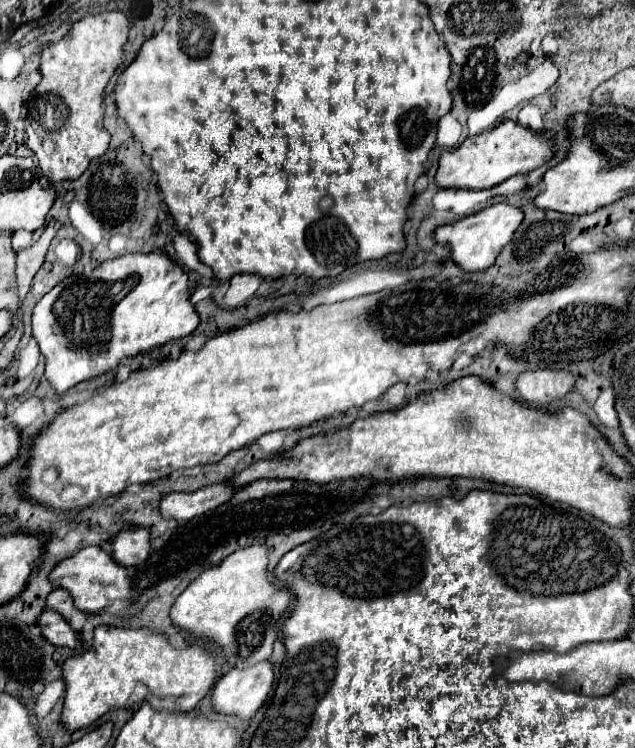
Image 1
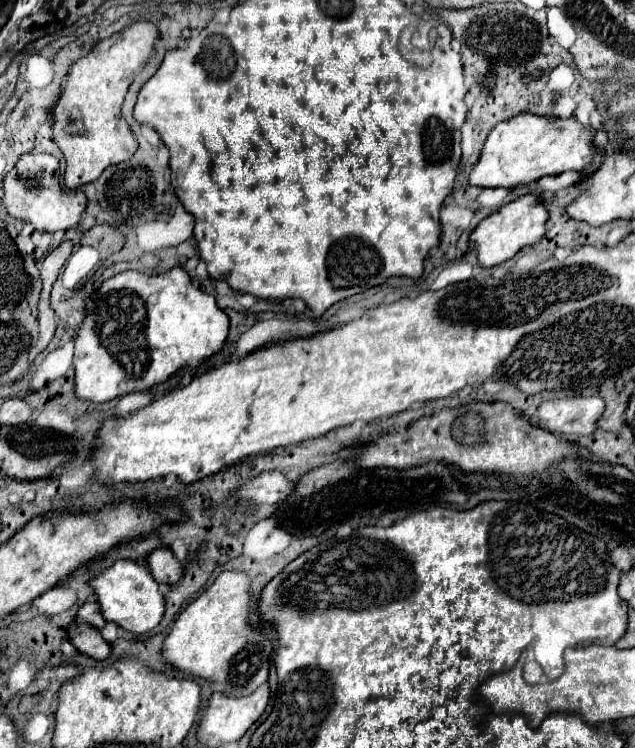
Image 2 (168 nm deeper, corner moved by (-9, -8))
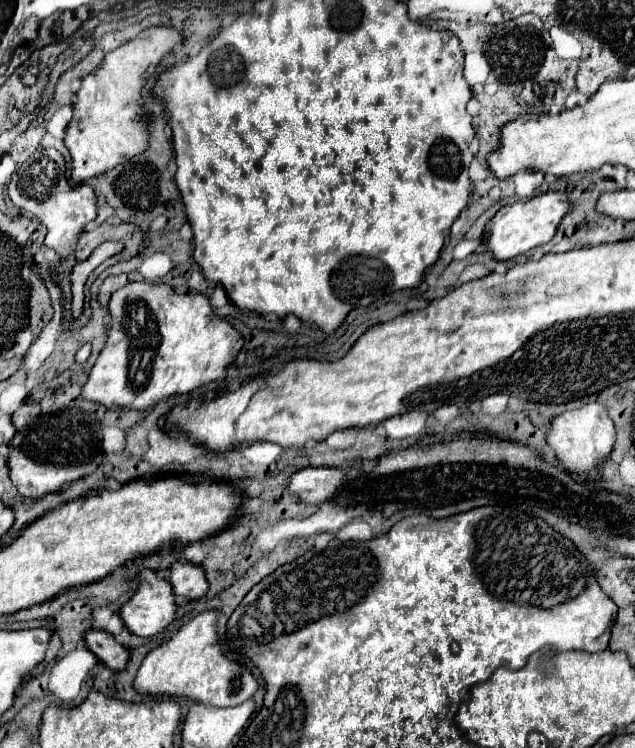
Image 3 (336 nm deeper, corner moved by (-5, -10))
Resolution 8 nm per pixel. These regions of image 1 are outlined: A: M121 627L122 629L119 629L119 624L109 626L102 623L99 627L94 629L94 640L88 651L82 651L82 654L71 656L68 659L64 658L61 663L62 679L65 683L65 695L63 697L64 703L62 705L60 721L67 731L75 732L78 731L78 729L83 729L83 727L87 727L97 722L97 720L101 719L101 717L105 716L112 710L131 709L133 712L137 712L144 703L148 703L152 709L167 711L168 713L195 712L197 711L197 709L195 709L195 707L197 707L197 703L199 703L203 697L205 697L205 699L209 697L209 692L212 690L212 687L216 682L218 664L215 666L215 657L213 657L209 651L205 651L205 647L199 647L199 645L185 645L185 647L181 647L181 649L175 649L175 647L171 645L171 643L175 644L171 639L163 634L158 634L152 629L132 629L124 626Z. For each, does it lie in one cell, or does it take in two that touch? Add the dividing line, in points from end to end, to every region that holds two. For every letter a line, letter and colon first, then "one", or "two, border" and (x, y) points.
A: one

